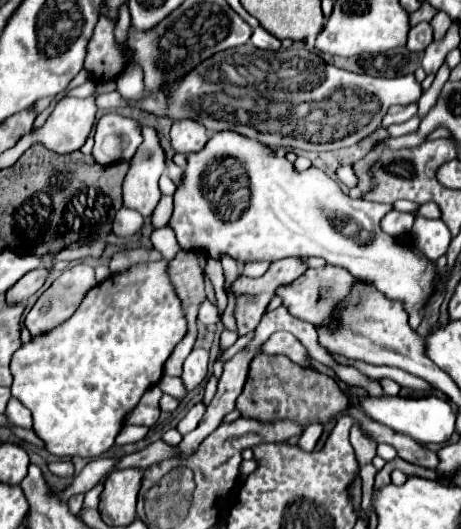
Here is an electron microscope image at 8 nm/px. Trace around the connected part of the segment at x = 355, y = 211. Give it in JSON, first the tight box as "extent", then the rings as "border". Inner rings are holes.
{"extent":[169,131,439,331],"border":[[[221,131],[215,133],[199,153],[187,155],[185,177],[175,191],[175,209],[169,225],[173,227],[181,249],[209,253],[215,259],[221,253],[227,253],[233,259],[245,263],[261,261],[261,259],[277,261],[295,255],[295,257],[321,257],[329,265],[345,267],[363,283],[373,285],[385,297],[391,297],[393,301],[401,301],[409,315],[409,325],[416,331],[423,321],[431,297],[439,289],[437,287],[439,275],[437,275],[435,261],[425,257],[419,249],[409,245],[399,245],[395,237],[383,233],[377,219],[377,215],[383,213],[363,213],[363,209],[381,209],[385,213],[385,207],[381,203],[373,203],[367,199],[351,199],[323,171],[311,167],[303,173],[297,173],[291,161],[273,155],[273,147],[261,145],[259,141],[241,137],[239,133],[233,131]],[[239,201],[249,201],[249,207],[241,215],[239,215]]]}

